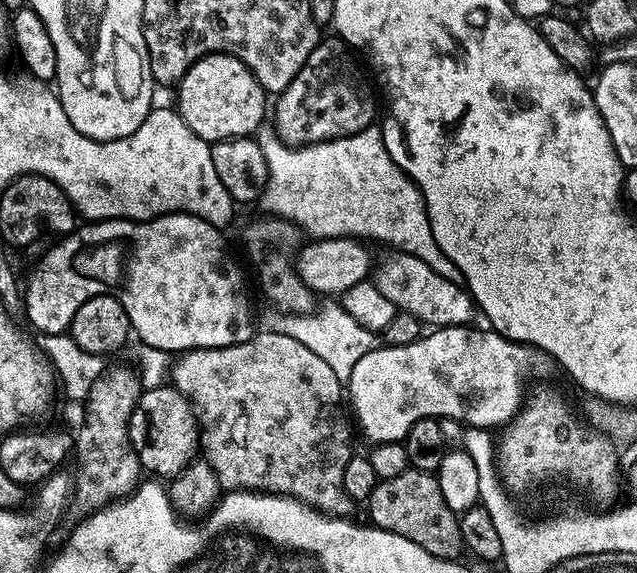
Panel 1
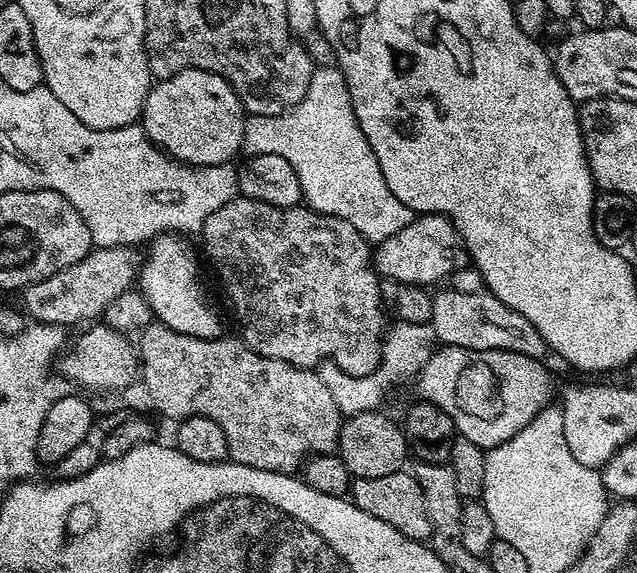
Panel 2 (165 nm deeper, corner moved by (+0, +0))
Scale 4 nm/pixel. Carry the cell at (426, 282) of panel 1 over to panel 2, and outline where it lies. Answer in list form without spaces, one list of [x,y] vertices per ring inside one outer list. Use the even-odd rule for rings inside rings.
[[[450,286],[445,292],[436,292],[432,297],[432,323],[436,339],[444,346],[458,346],[466,350],[502,350],[517,352],[520,356],[543,357],[546,345],[542,334],[522,318],[510,306],[498,302],[487,290],[478,294],[462,294]]]

